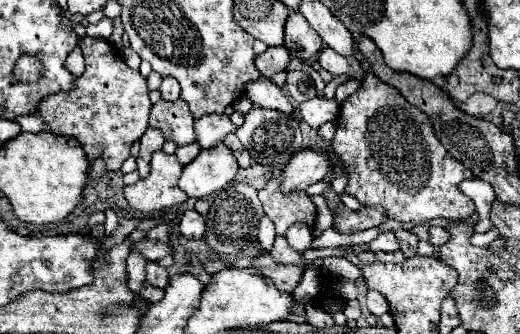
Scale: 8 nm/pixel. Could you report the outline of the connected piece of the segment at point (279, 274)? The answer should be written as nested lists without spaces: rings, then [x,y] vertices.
[[[258,254],[252,262],[252,268],[262,270],[262,274],[268,276],[268,280],[272,280],[280,292],[292,292],[302,276],[302,268],[276,264],[270,254]]]

